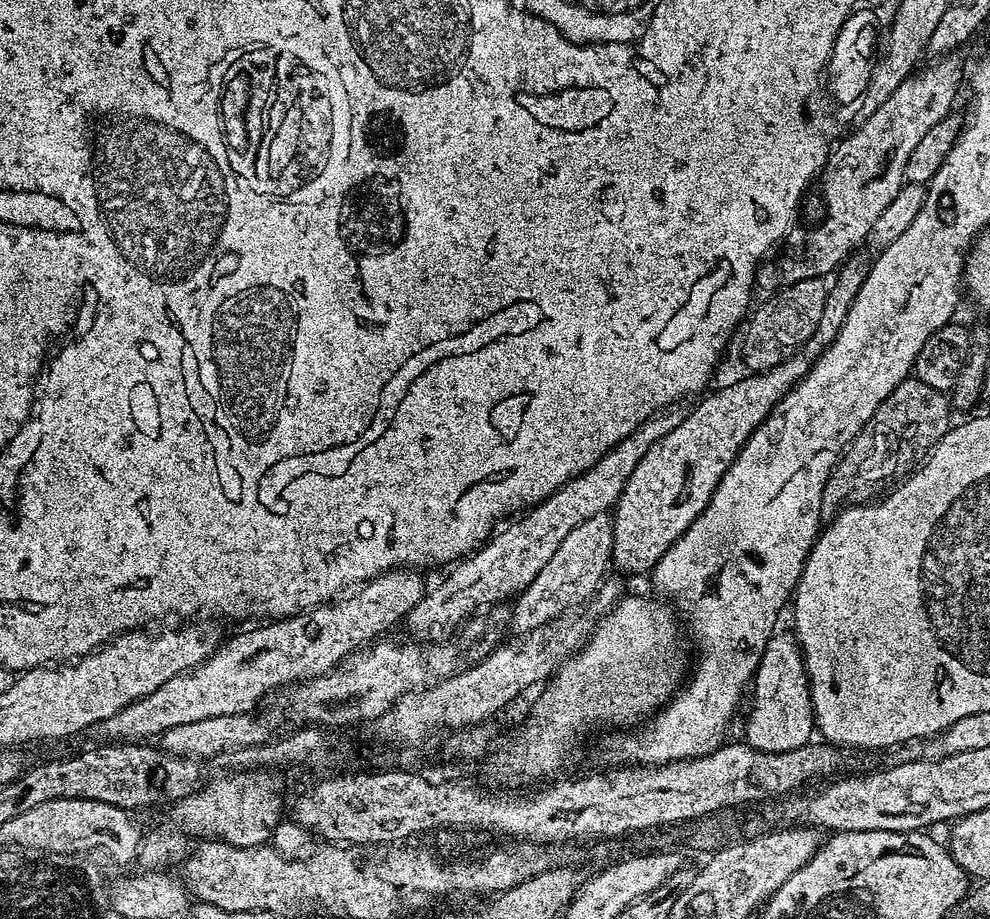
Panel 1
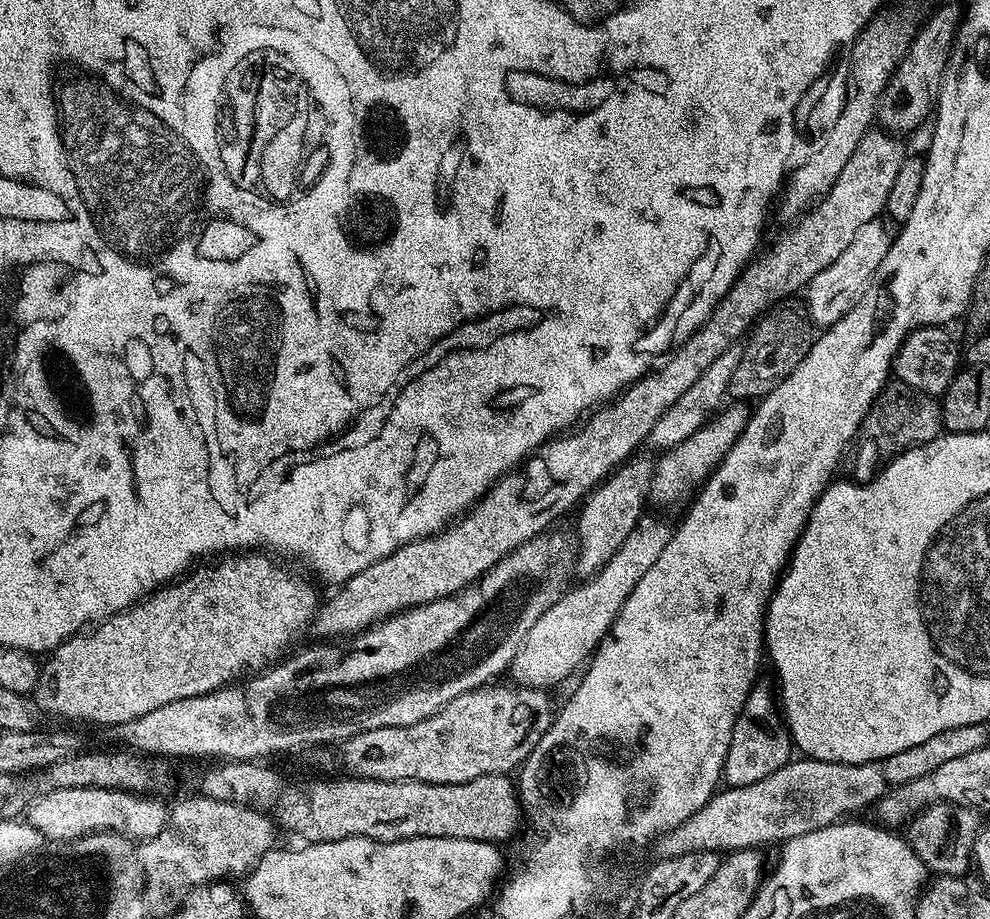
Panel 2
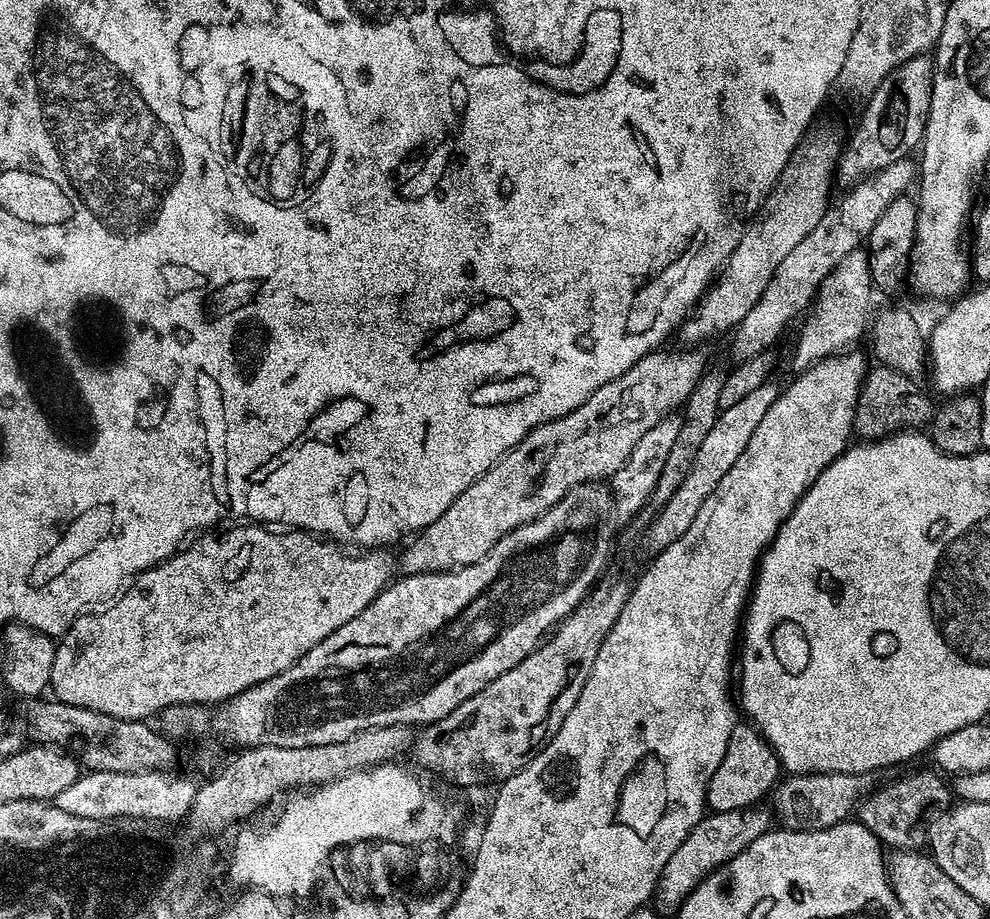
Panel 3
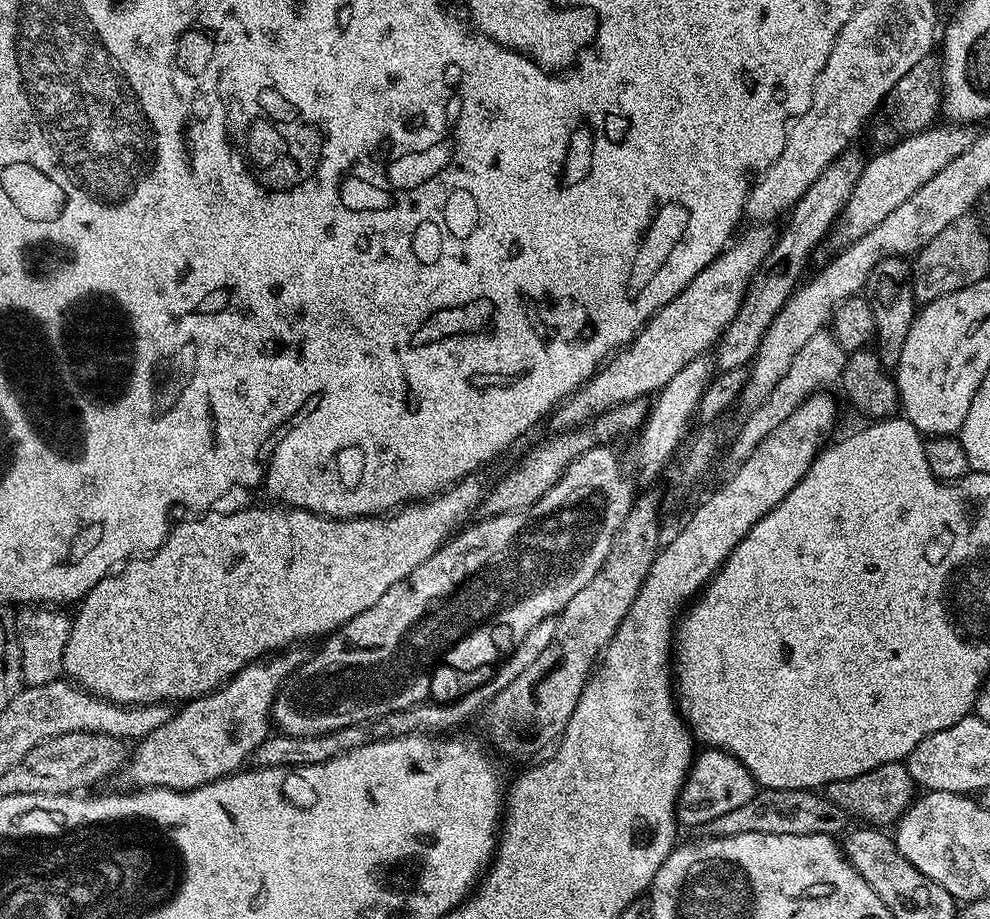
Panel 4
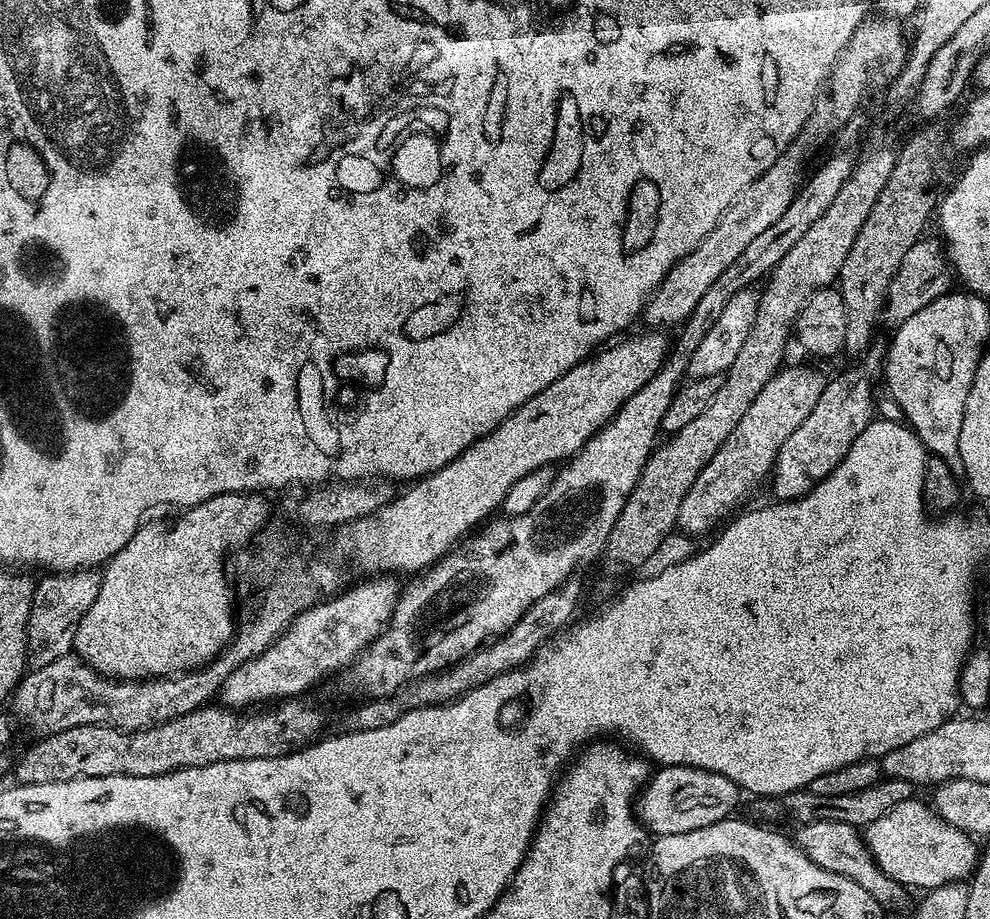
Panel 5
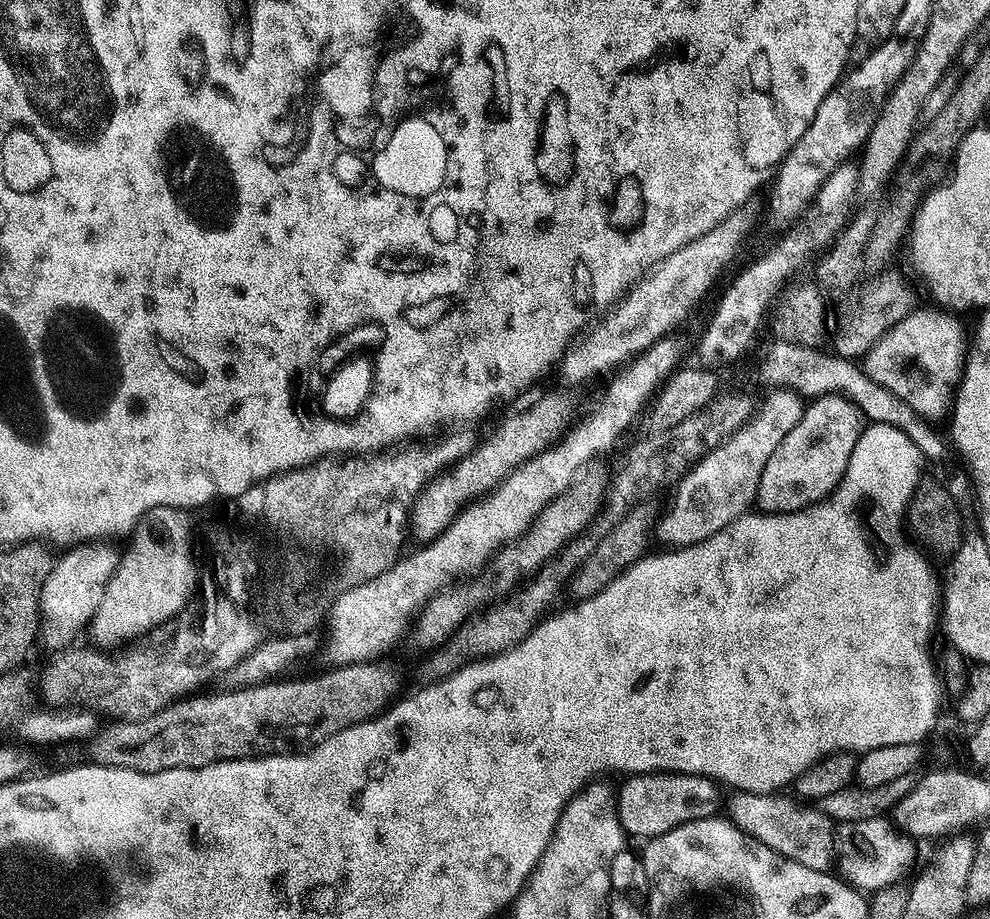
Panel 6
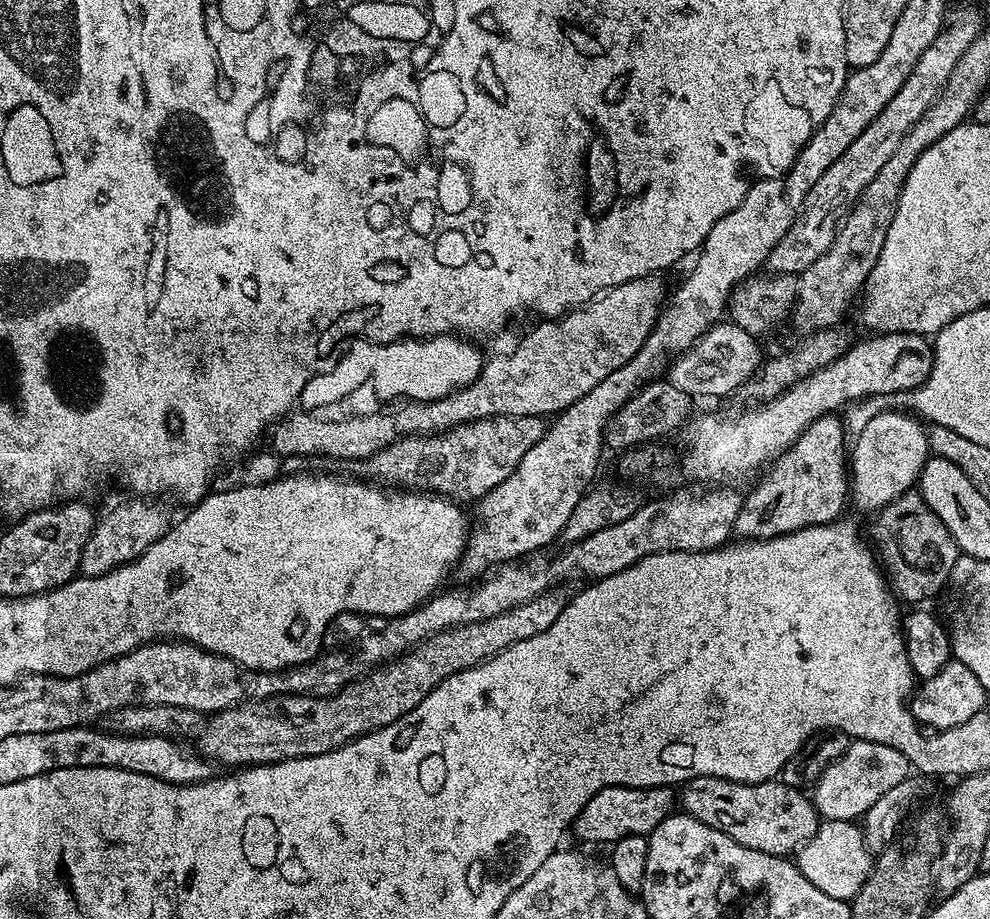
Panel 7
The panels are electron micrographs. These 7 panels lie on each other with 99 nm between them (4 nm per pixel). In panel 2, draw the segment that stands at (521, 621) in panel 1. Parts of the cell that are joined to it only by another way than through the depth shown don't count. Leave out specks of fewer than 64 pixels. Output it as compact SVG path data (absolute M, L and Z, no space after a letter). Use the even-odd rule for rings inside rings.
M639 456L621 464L603 483L593 488L583 501L584 509L580 512L580 522L575 532L578 537L576 572L582 574L581 577L593 576L599 568L606 566L606 562L610 562L618 546L626 542L630 530L634 530L636 521L645 511L644 502L646 504L654 464L651 459L648 461L646 457Z

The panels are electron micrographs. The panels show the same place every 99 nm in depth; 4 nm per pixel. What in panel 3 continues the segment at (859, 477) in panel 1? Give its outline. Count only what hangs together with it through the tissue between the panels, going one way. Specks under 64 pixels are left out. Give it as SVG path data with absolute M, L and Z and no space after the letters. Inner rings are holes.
M883 366L869 367L864 384L860 387L858 402L854 410L852 427L861 441L880 440L905 430L920 430L931 421L934 404L924 397L917 381L910 376L902 375L898 370Z

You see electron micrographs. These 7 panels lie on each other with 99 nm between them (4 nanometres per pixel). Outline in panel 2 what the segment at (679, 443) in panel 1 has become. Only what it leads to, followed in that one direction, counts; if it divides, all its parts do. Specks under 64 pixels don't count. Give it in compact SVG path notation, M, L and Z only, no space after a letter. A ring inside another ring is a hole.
M744 402L730 404L717 412L715 417L707 424L703 424L697 432L690 434L690 438L686 438L678 446L667 449L661 455L664 457L660 461L658 459L655 461L651 486L648 491L651 503L653 500L656 504L672 504L675 500L682 499L688 491L691 493L697 486L703 485L704 481L712 475L712 469L724 459L724 455L731 450L734 442L748 424L749 405Z

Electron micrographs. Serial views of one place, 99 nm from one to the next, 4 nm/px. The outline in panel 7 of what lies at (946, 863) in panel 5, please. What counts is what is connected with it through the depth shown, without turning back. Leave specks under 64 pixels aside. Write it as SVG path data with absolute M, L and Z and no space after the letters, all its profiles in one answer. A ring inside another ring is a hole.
M824 820L820 828L804 843L794 856L798 871L804 875L806 882L812 882L822 894L851 902L858 894L871 874L874 856L859 823L851 820Z

